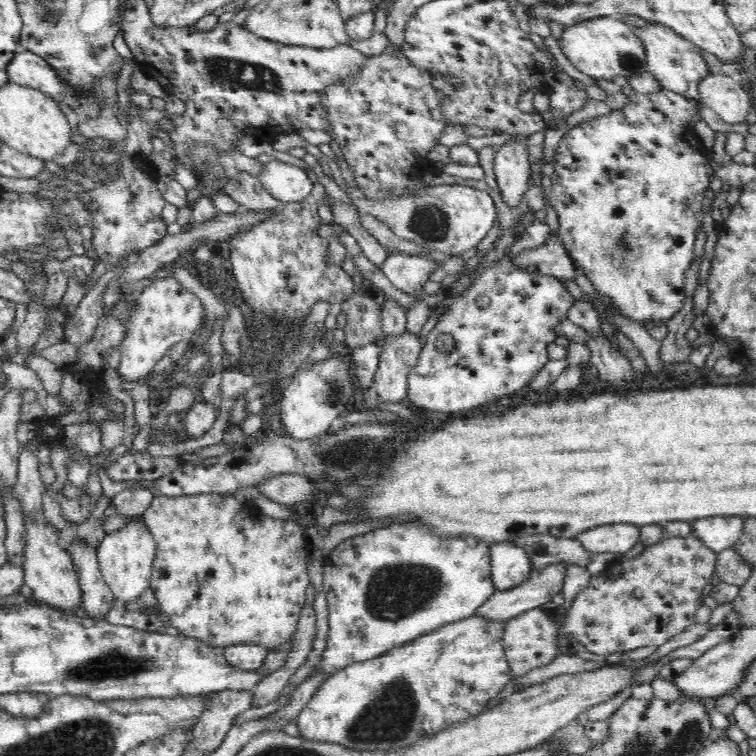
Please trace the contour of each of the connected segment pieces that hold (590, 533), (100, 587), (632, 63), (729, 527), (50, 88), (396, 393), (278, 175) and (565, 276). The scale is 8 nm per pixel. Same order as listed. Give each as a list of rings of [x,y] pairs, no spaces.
[[[628,523],[598,524],[577,534],[577,542],[590,553],[622,554],[638,542],[638,527]]]
[[[78,541],[72,543],[68,548],[73,556],[78,587],[80,587],[79,608],[88,614],[88,618],[102,618],[108,614],[112,593],[110,587],[103,577],[97,551],[86,549],[84,545],[78,545]]]
[[[615,16],[591,18],[564,29],[561,49],[568,60],[588,76],[607,80],[625,76],[630,79],[648,71],[646,48],[638,33]]]
[[[713,516],[691,521],[692,535],[710,550],[718,553],[732,548],[740,539],[744,518],[738,516]]]
[[[22,49],[22,52],[16,54],[7,66],[7,73],[10,82],[20,86],[32,87],[47,94],[58,103],[66,103],[78,115],[78,120],[94,121],[96,118],[100,118],[100,114],[102,114],[102,104],[104,104],[108,94],[104,94],[98,84],[92,82],[90,86],[79,86],[79,84],[67,82],[67,78],[63,78],[63,74],[59,74],[59,70],[56,70],[55,66],[32,51]]]
[[[408,332],[383,341],[386,346],[374,382],[378,400],[390,404],[405,404],[408,400],[408,378],[420,362],[422,341]]]
[[[276,160],[267,162],[259,177],[263,187],[282,205],[304,200],[314,184],[306,170]]]
[[[552,236],[536,249],[520,252],[515,262],[514,267],[522,272],[555,276],[560,280],[574,280],[579,273],[573,258],[566,253],[562,243]]]

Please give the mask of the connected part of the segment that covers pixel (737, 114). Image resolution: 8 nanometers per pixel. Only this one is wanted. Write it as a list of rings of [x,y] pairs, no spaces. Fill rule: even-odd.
[[[723,72],[706,74],[698,82],[698,100],[727,123],[746,121],[751,109],[750,95]]]

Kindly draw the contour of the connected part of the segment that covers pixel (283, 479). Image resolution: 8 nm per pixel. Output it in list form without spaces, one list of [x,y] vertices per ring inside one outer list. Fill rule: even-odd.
[[[280,475],[263,483],[259,490],[268,499],[285,505],[300,504],[314,498],[316,482],[300,475]]]

